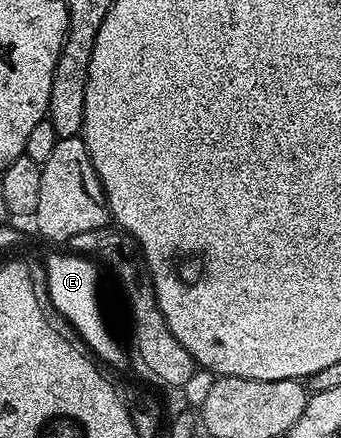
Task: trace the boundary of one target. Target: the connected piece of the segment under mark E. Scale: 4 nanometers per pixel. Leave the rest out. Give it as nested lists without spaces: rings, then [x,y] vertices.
[[[70,251],[65,253],[54,253],[46,259],[46,285],[48,287],[49,304],[66,319],[78,331],[82,342],[89,352],[105,366],[111,365],[114,369],[128,369],[130,365],[130,357],[127,350],[112,337],[109,329],[106,327],[106,321],[100,307],[98,299],[98,271],[97,264],[87,256],[74,254]]]

